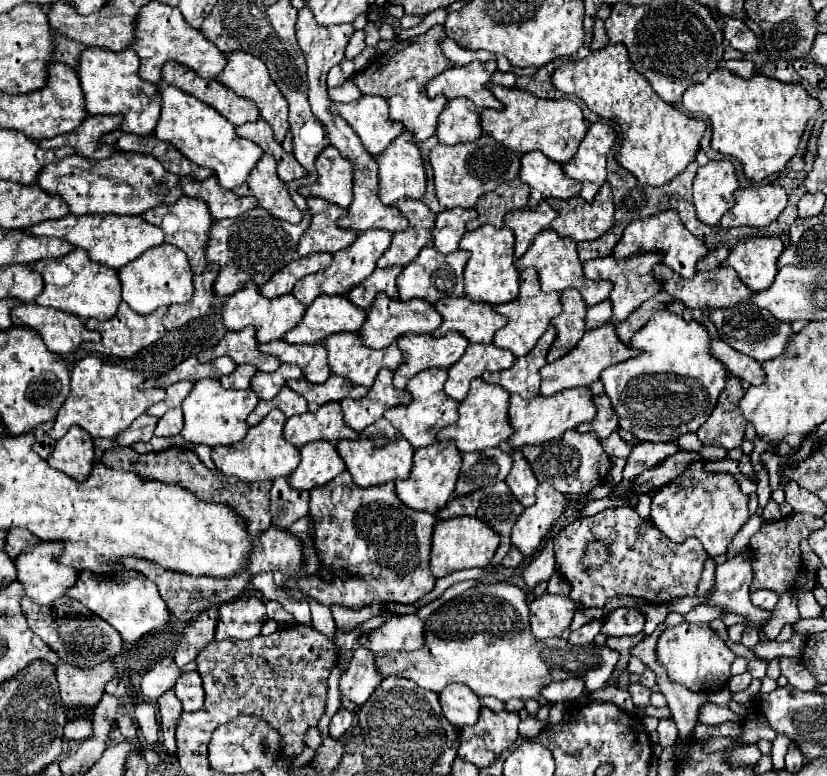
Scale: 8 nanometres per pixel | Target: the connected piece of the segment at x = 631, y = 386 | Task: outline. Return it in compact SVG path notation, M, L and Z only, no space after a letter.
M669 311L655 313L649 319L649 325L639 329L629 341L629 347L637 347L641 353L627 359L625 363L611 365L601 373L605 393L611 397L613 409L619 417L619 427L631 431L639 441L653 443L671 443L689 431L695 433L715 409L719 393L725 389L727 383L727 369L725 365L721 365L721 361L713 357L709 341L711 337L699 321L691 319L687 323L681 315Z

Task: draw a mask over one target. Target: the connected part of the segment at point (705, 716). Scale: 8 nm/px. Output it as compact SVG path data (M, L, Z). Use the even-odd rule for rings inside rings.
M703 703L701 709L699 709L699 721L705 723L705 725L721 725L725 721L740 722L744 720L739 715L735 715L729 707L719 707L719 705L713 705L713 703Z

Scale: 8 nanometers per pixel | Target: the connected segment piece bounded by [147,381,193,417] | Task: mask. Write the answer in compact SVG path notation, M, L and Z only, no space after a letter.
M179 381L179 383L169 385L169 387L165 389L165 391L167 391L167 397L165 397L161 403L153 405L147 413L149 413L149 415L155 415L155 417L161 417L167 409L179 407L179 405L183 403L183 399L189 395L191 389L193 389L193 383L191 383L191 381Z

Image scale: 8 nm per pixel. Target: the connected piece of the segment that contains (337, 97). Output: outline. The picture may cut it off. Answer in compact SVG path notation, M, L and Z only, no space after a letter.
M355 75L347 77L343 85L329 89L329 97L331 97L333 101L345 101L345 103L347 103L347 101L353 101L353 99L359 99L359 97L361 97L361 91L359 91L359 87L357 87L357 83L355 83Z

